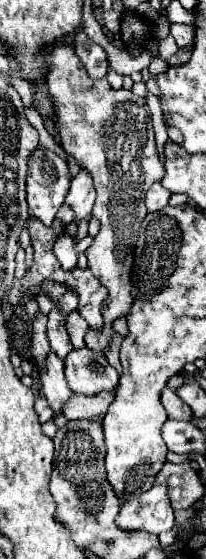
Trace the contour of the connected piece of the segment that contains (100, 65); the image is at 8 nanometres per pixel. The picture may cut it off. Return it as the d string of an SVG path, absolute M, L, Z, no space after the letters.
M80 31L76 35L74 49L76 49L76 55L80 55L80 59L82 59L82 63L88 69L92 79L106 77L106 71L108 71L106 51L100 45L96 45L84 31Z

